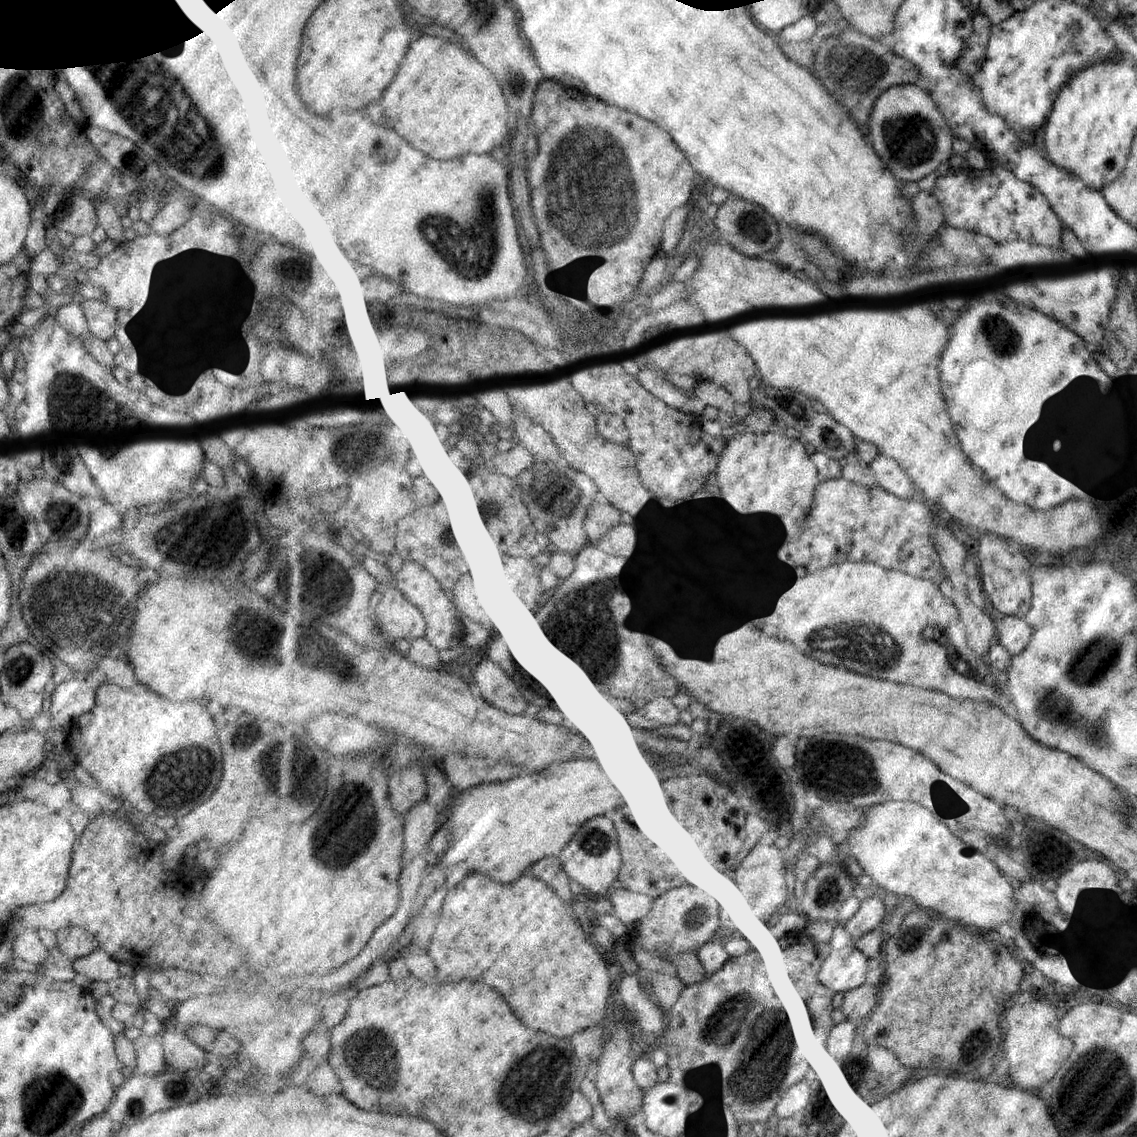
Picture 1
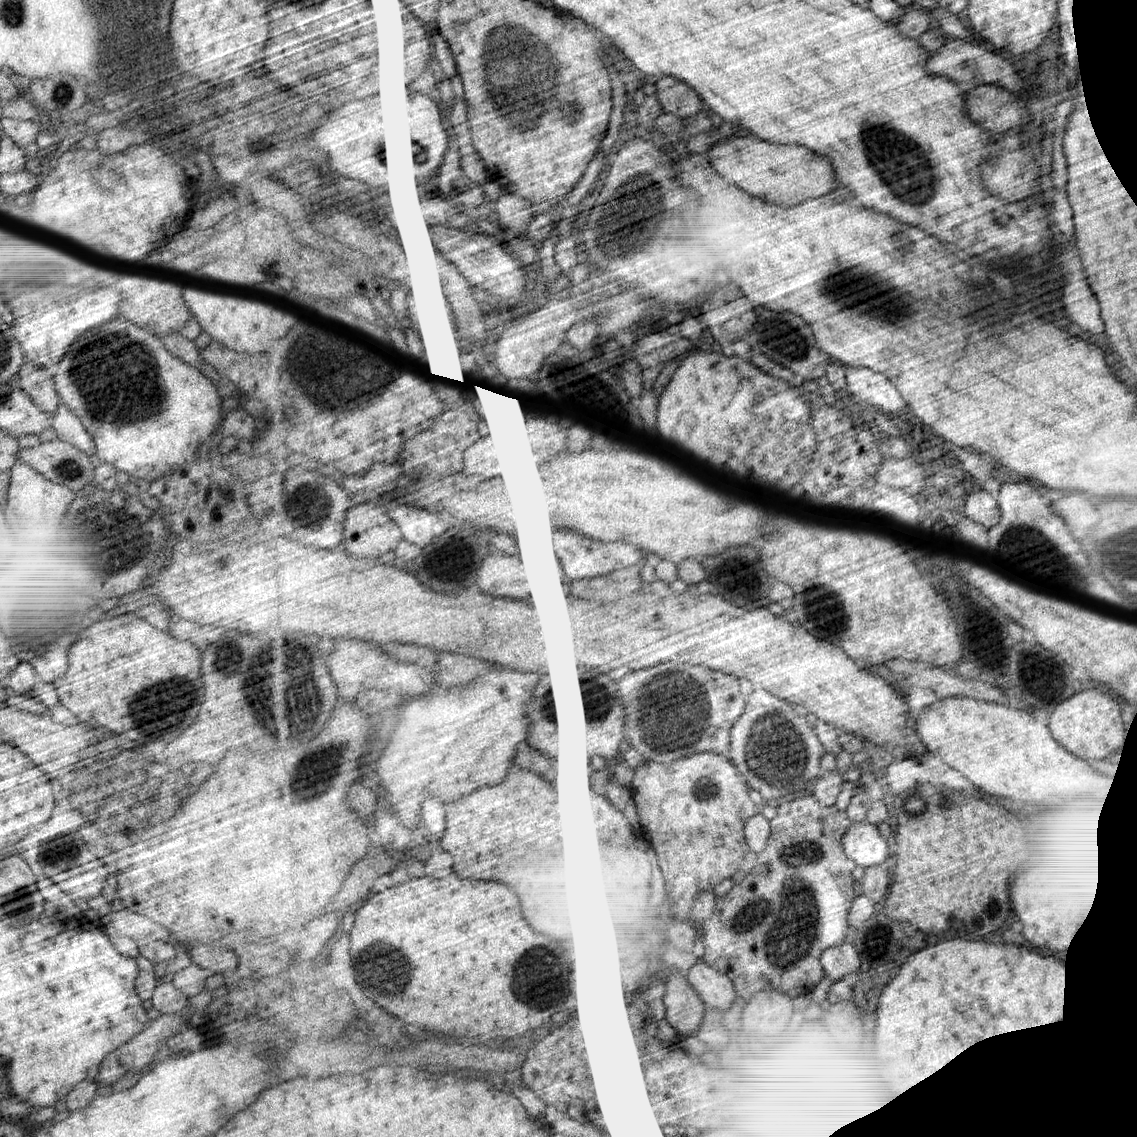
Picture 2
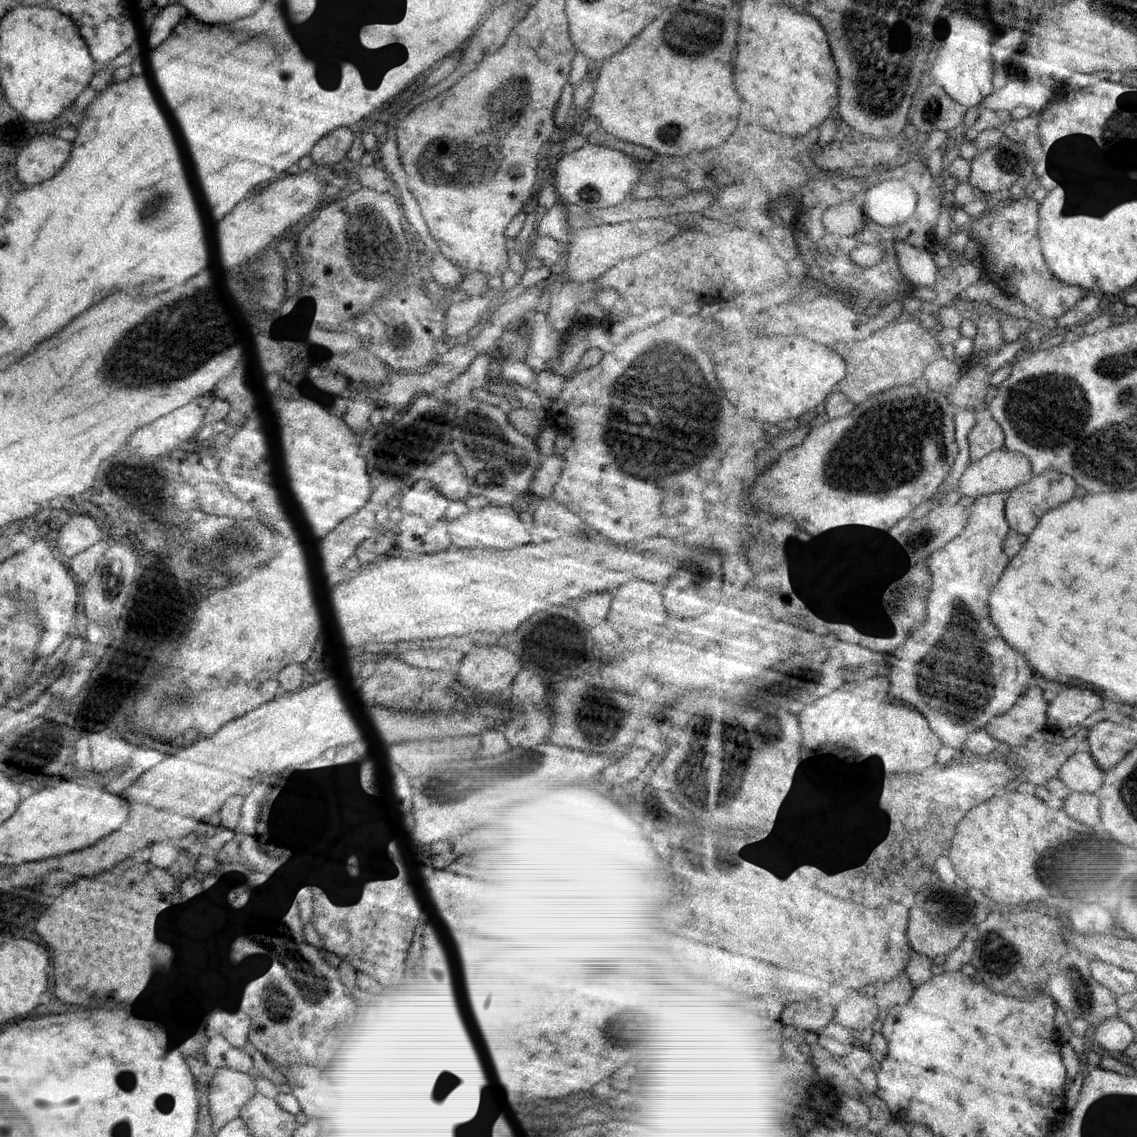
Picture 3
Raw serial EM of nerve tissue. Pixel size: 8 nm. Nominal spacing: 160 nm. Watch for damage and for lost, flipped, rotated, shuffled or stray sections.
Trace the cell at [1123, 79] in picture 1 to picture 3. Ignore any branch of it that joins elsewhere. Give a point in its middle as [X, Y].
[43, 68]

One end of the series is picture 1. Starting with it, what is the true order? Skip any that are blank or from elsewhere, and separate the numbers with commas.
1, 2, 3

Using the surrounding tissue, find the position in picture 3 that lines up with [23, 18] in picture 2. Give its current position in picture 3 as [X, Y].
[971, 45]

